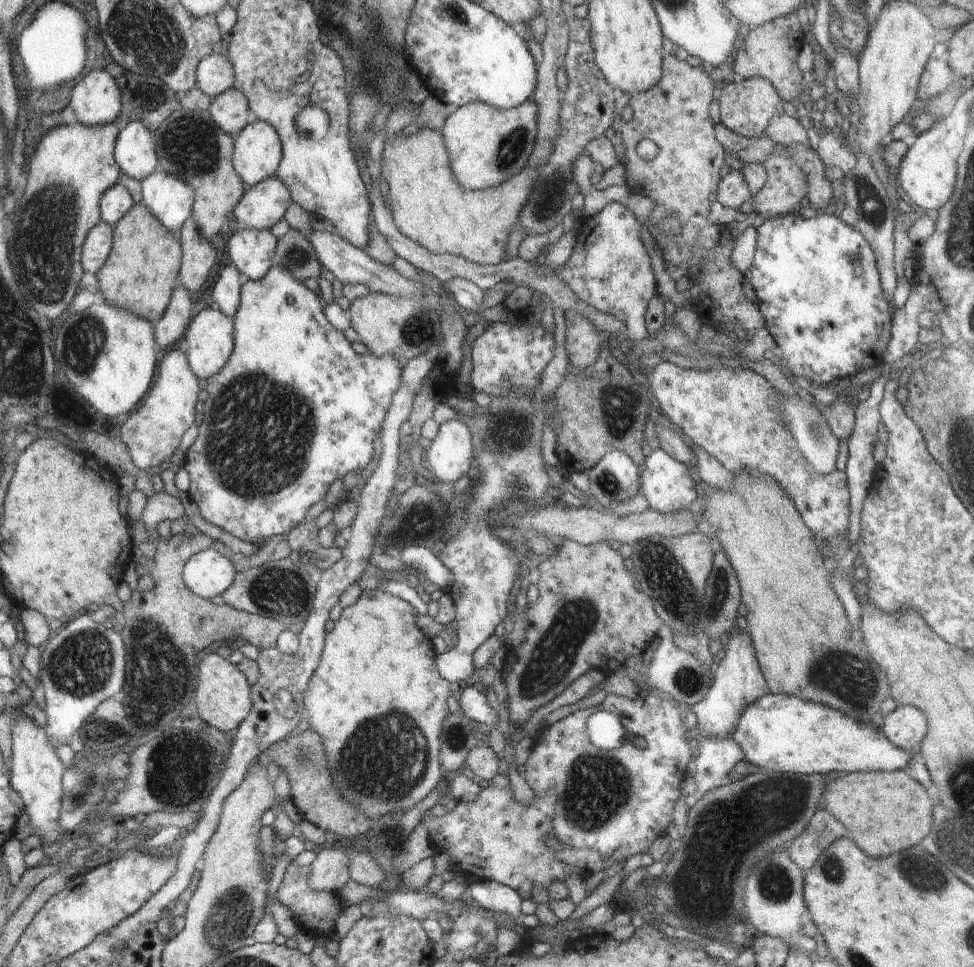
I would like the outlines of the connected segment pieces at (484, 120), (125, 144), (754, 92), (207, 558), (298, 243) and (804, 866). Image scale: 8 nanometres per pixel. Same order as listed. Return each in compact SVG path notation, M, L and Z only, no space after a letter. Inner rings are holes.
M531 100L508 110L498 110L478 101L458 107L440 129L454 180L464 190L474 191L496 188L513 179L530 159L536 128L536 106Z
M137 121L120 128L114 157L122 168L122 174L139 181L154 174L158 160L150 138L152 134Z
M740 79L738 82L732 82L732 86L724 86L722 90L722 98L716 98L720 106L721 124L726 126L727 130L737 133L741 136L758 137L763 135L766 126L770 124L772 118L785 114L784 100L780 98L778 90L774 88L774 84L770 80L756 79ZM724 118L728 118L728 122L724 122ZM734 118L734 120L730 120Z
M205 549L194 554L184 564L182 578L194 596L211 599L223 593L234 583L236 570L231 560L215 549Z
M294 228L277 240L272 264L286 268L298 282L305 282L309 278L320 281L321 264L316 252L304 235Z
M818 810L804 834L792 840L786 849L788 857L796 864L803 875L806 875L820 858L822 852L834 843L836 838L842 838L846 828L826 810Z

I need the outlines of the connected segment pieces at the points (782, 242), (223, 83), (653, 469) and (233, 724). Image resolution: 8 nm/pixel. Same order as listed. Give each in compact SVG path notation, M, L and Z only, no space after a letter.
M821 212L814 218L801 218L799 214L766 218L757 229L756 249L749 271L758 310L764 326L782 351L779 357L787 375L803 376L815 386L831 386L883 363L893 323L890 302L882 291L874 252L855 227L847 226L834 214Z
M217 49L202 58L195 73L196 87L212 100L233 89L235 74L230 60Z
M658 448L645 458L640 474L641 493L646 496L650 509L660 514L672 514L689 509L692 503L700 496L698 480L694 471L669 456L662 448Z
M206 654L198 665L198 683L195 704L199 720L215 728L216 732L231 734L246 719L252 708L250 685L236 665L220 654Z

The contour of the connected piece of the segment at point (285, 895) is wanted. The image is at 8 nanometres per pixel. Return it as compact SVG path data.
M291 863L286 868L284 878L277 890L277 900L288 908L289 912L295 917L295 922L305 930L306 933L314 937L327 935L328 938L334 937L336 919L338 914L344 909L345 904L339 895L330 892L316 892L308 884L310 876L310 866L297 866Z

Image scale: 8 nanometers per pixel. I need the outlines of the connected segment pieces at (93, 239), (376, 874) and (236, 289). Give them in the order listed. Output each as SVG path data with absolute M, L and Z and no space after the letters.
M100 222L94 227L88 235L86 243L82 248L82 265L85 266L85 272L97 275L104 267L106 260L109 259L110 253L110 226L106 222Z
M350 850L348 852L348 870L351 880L370 888L382 889L386 882L386 872L380 869L380 864L368 852Z
M228 264L222 272L212 291L213 306L224 316L234 317L241 302L241 287L244 276L238 272L234 264Z

